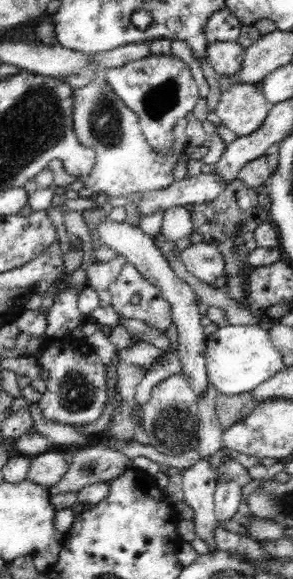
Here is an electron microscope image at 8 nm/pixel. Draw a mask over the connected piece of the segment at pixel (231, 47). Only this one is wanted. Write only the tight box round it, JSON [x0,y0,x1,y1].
[207,41,244,80]

